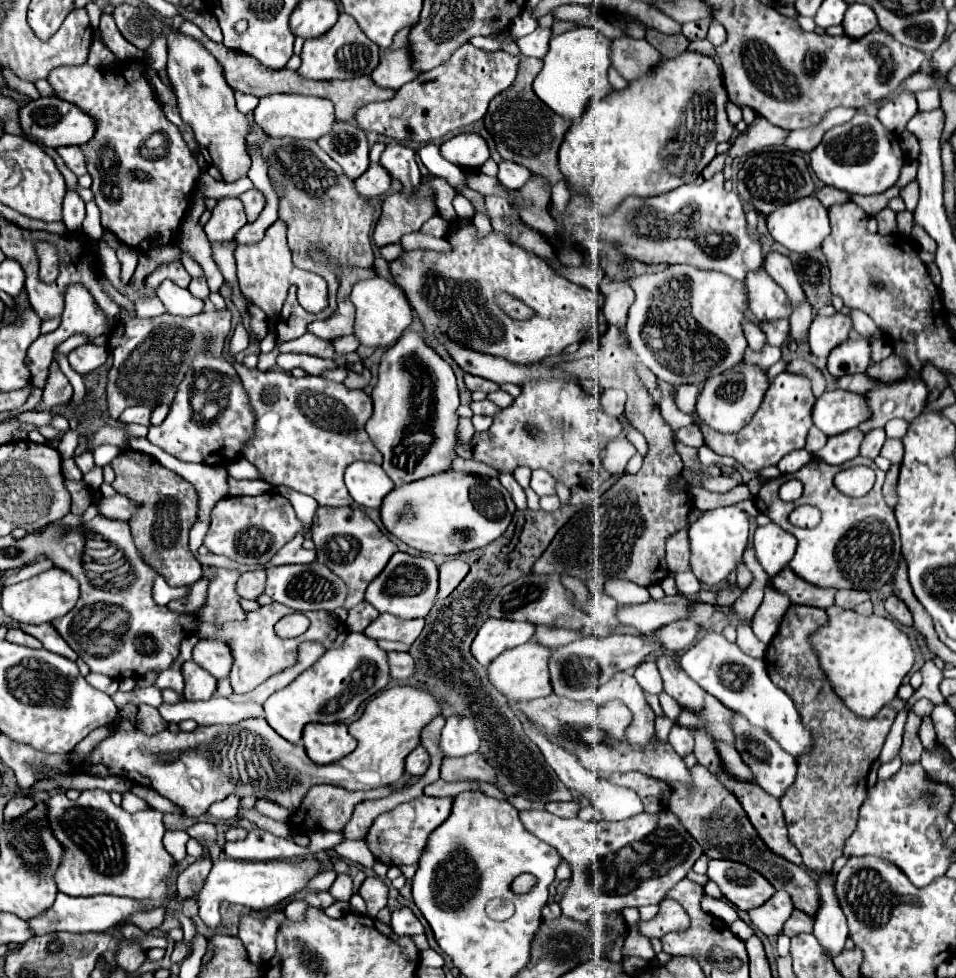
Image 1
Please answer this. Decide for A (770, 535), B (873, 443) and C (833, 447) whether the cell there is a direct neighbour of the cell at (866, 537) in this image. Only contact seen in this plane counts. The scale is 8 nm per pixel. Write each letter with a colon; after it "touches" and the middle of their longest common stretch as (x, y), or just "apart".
A: touches (791, 535)
B: touches (865, 457)
C: touches (835, 464)

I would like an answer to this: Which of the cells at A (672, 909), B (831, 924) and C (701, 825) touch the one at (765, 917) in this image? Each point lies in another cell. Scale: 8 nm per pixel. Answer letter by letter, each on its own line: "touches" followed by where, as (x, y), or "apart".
A: apart
B: apart
C: touches (789, 895)

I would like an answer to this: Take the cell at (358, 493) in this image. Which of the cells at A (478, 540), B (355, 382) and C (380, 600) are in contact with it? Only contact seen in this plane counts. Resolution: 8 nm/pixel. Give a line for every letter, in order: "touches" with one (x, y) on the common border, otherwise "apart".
A: touches (385, 496)
B: apart
C: apart

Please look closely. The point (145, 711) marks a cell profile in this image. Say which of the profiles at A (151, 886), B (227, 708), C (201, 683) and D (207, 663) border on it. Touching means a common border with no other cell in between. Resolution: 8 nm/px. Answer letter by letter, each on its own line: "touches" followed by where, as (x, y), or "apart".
A: apart
B: touches (162, 717)
C: apart
D: apart

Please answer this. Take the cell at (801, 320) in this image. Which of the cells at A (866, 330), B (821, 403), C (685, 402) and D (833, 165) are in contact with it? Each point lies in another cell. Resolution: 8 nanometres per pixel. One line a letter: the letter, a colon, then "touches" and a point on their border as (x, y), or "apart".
A: apart
B: apart
C: apart
D: apart

